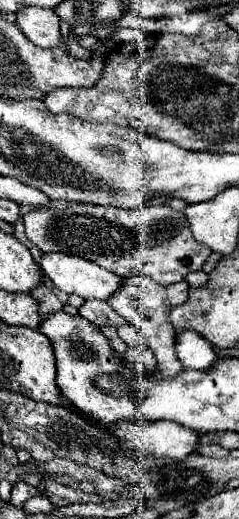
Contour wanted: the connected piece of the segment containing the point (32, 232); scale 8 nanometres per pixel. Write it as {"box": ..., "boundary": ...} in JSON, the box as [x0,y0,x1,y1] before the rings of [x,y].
{"box":[23,205,211,285],"boundary":[[[57,205],[49,209],[35,209],[23,215],[25,235],[41,251],[57,251],[77,255],[93,261],[115,275],[137,277],[149,275],[161,285],[183,281],[189,273],[201,271],[211,251],[193,243],[185,215],[173,211],[167,205],[141,207],[141,209],[117,209],[101,205]]]}

